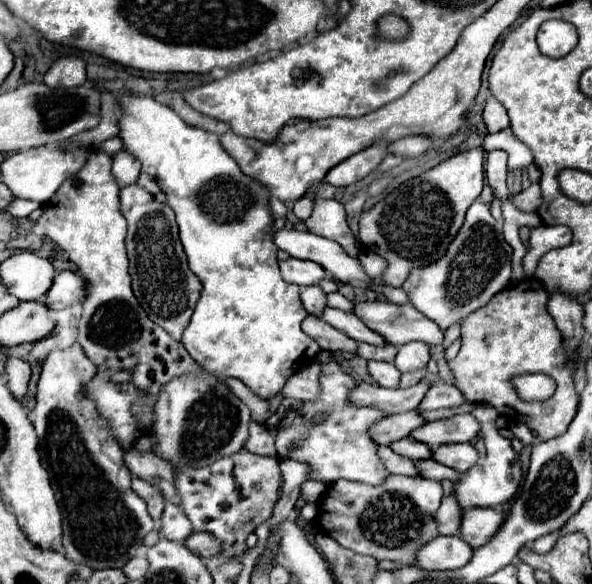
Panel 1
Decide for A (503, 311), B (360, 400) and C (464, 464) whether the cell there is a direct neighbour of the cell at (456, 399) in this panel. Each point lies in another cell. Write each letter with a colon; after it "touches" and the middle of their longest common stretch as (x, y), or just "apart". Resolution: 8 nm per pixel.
A: touches (460, 392)
B: touches (422, 399)
C: apart

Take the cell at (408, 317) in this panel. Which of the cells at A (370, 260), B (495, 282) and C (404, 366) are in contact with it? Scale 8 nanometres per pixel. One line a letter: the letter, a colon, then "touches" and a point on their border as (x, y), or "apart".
A: apart
B: touches (426, 317)
C: touches (415, 340)

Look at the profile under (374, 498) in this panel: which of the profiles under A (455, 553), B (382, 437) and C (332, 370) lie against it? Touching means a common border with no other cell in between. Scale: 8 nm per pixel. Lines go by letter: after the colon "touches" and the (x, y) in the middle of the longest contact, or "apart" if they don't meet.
A: touches (423, 546)
B: apart
C: touches (360, 481)

